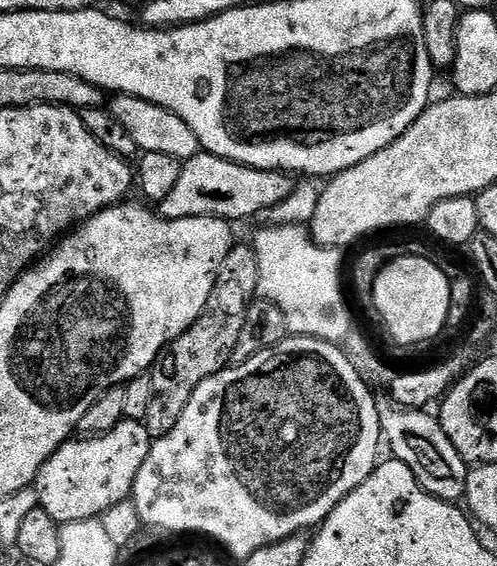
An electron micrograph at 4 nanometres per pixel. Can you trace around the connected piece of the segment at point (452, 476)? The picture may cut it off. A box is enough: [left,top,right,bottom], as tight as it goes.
[378,398,468,501]

